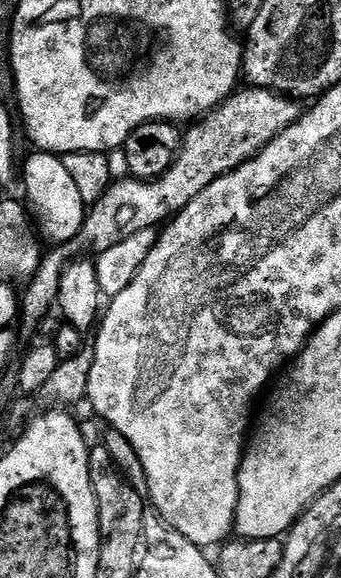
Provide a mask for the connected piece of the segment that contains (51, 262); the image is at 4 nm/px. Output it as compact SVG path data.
M242 87L234 92L228 100L224 100L222 104L214 108L209 115L203 116L196 121L190 127L193 128L190 132L186 131L184 133L181 149L177 151L175 162L159 179L135 180L126 178L118 179L110 184L107 194L103 194L103 198L99 198L99 202L86 211L85 221L82 224L82 229L78 232L78 236L66 244L46 251L41 257L41 264L35 270L35 274L30 276L24 285L24 288L26 287L25 292L23 288L23 295L19 300L19 316L22 321L25 319L26 330L29 332L35 331L44 322L45 315L51 310L54 311L57 295L59 294L61 275L65 273L66 267L70 262L84 257L86 254L103 253L113 246L119 246L125 238L130 238L131 235L138 233L139 230L156 229L158 226L172 220L192 200L199 198L199 194L203 194L203 190L207 190L207 186L211 186L211 182L231 174L239 166L243 166L251 158L255 158L274 138L279 134L283 134L283 130L290 128L303 114L303 108L300 108L297 104L300 103L296 99L269 92L265 88Z

